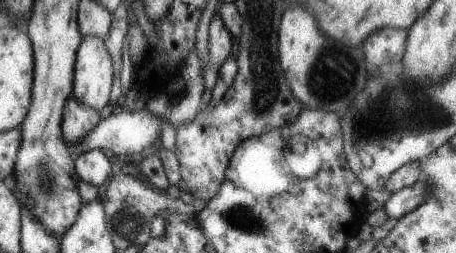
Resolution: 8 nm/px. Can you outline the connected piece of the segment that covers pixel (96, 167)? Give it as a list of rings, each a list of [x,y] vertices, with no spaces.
[[[96,148],[78,154],[74,165],[78,179],[94,187],[100,187],[110,177],[110,161]]]

